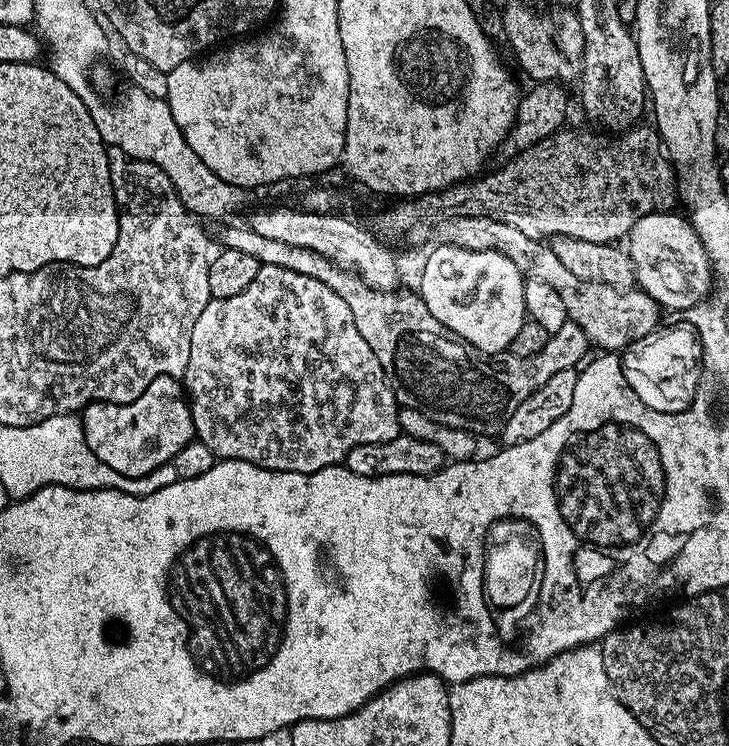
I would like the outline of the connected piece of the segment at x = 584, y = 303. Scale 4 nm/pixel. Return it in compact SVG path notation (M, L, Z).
M447 216L436 226L437 245L454 245L468 250L494 250L506 255L514 263L525 280L546 282L562 298L568 319L582 326L589 345L600 347L604 352L619 353L634 342L646 338L660 323L662 309L654 298L639 290L625 290L598 282L579 281L552 252L549 243L530 238L522 230L488 216Z

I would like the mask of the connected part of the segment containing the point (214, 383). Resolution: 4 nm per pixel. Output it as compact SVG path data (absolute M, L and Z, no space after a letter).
M261 264L254 282L242 290L242 294L234 294L234 298L209 300L206 310L198 314L198 322L194 322L194 334L190 334L190 362L184 372L183 387L192 409L192 426L195 439L201 440L220 460L245 460L257 464L260 468L269 468L271 472L317 472L323 468L337 467L347 461L350 450L363 444L381 444L390 442L401 436L400 413L396 403L396 395L392 393L392 385L384 376L382 362L370 350L370 342L362 338L354 314L350 314L350 306L338 298L330 286L318 282L318 278L310 278L306 274L294 274L294 270L282 270L282 266Z

